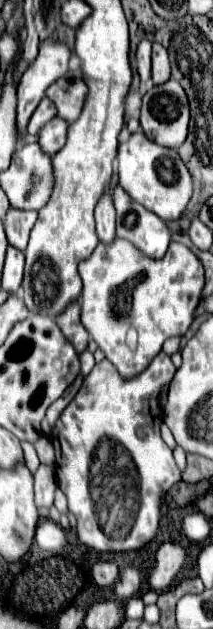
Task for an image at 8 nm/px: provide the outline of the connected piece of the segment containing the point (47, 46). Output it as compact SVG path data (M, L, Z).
M44 40L40 44L38 58L28 66L24 72L20 84L18 84L18 106L16 106L16 130L22 134L28 126L30 116L34 114L36 106L44 98L46 88L60 78L60 74L66 74L70 50L66 44L60 44L56 40Z

